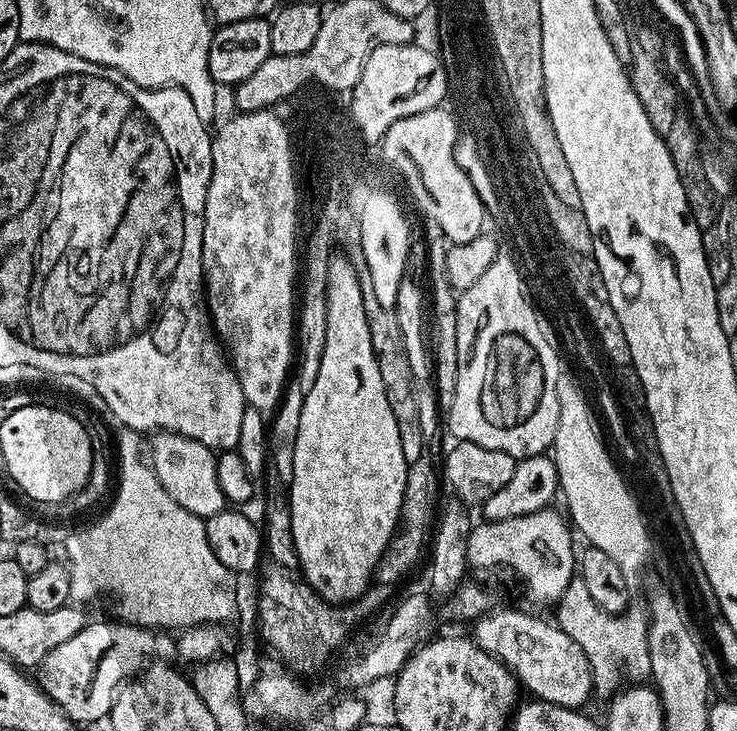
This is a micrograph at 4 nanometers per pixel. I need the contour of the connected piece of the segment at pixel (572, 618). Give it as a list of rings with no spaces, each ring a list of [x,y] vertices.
[[[574,578],[566,586],[562,598],[555,605],[555,623],[582,646],[592,667],[592,682],[605,698],[611,697],[621,687],[620,679],[625,676],[628,682],[644,682],[651,677],[650,650],[648,649],[647,615],[628,616],[601,612],[594,598],[586,591],[579,578]]]

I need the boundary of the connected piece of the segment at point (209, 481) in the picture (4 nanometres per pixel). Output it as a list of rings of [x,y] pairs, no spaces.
[[[157,431],[152,438],[150,463],[166,494],[170,494],[170,498],[174,498],[178,506],[201,518],[225,511],[226,501],[222,494],[222,486],[218,486],[217,453],[202,442],[177,432]]]

